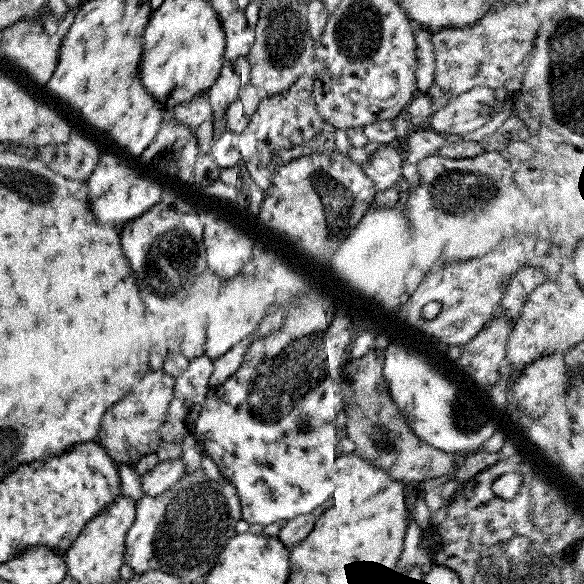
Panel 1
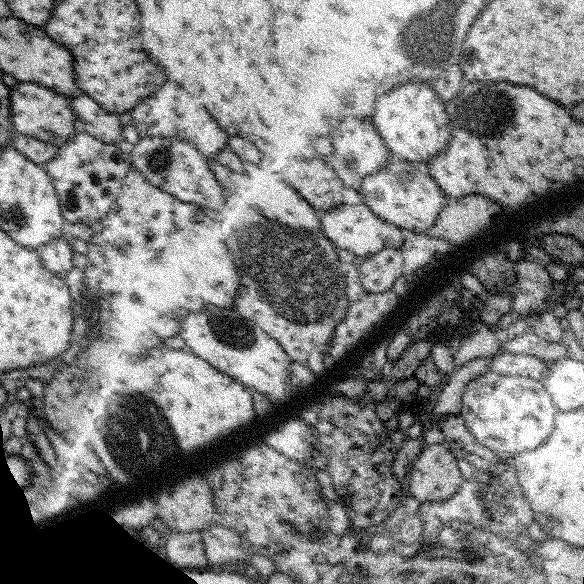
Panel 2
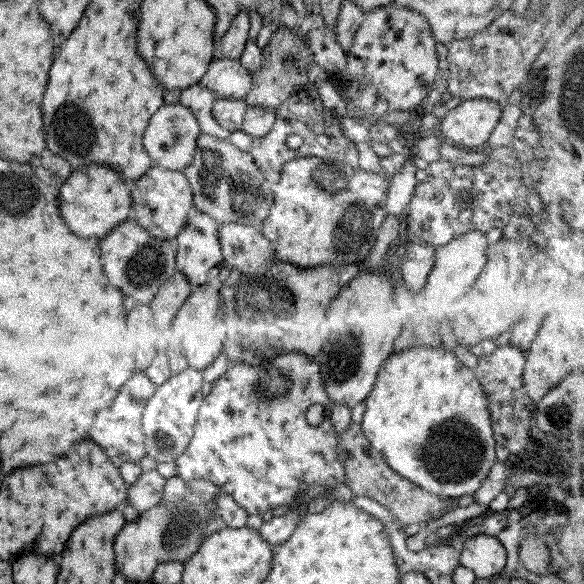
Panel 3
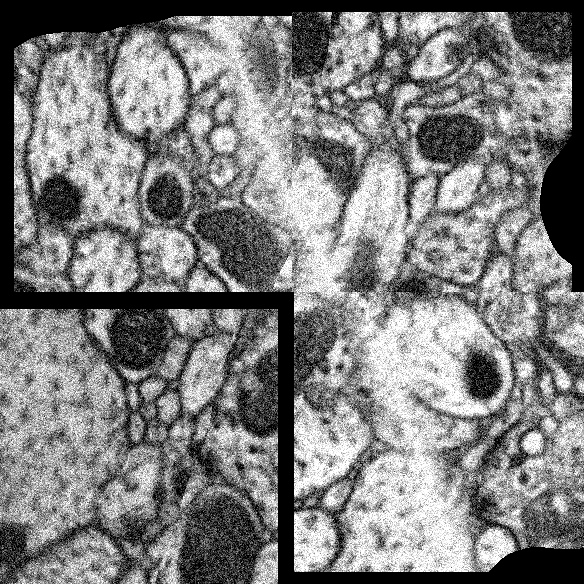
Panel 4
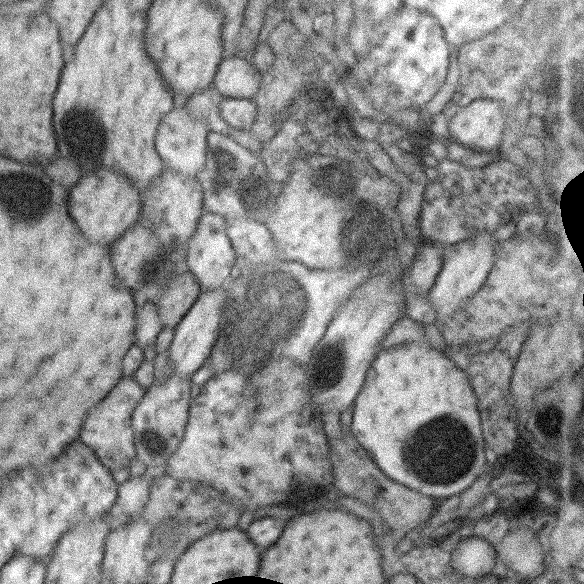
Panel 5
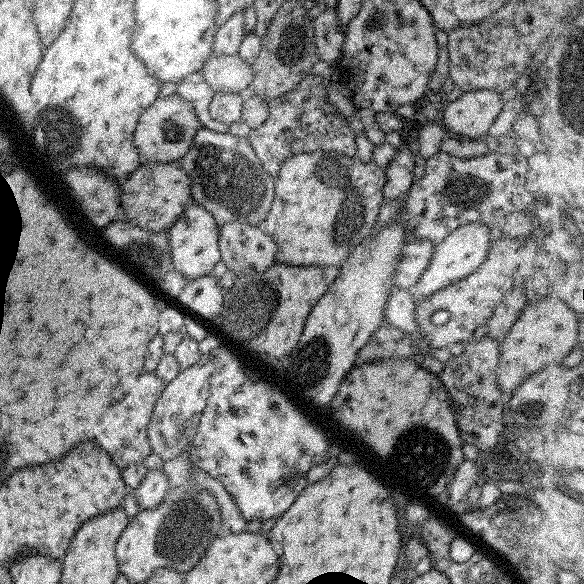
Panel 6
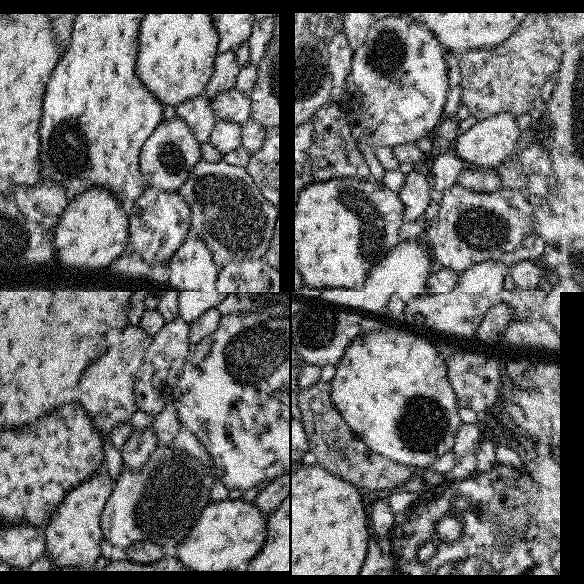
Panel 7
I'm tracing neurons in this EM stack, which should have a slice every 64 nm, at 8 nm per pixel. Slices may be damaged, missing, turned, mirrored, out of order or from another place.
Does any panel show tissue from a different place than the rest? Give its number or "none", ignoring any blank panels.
none

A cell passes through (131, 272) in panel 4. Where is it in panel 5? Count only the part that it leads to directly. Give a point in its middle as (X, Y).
(103, 205)

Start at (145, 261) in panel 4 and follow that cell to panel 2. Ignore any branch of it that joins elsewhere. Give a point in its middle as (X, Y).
(404, 197)

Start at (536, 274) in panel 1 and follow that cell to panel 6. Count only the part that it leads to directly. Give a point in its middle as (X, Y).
(500, 322)

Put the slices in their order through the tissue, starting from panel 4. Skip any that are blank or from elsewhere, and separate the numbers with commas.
4, 1, 7, 6, 3, 5, 2

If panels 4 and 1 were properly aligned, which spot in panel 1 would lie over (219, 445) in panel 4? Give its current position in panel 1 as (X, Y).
(217, 427)

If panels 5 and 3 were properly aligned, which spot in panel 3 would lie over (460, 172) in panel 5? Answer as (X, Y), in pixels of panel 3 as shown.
(449, 172)

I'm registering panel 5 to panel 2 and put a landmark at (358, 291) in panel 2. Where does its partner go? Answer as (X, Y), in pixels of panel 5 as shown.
(269, 251)

